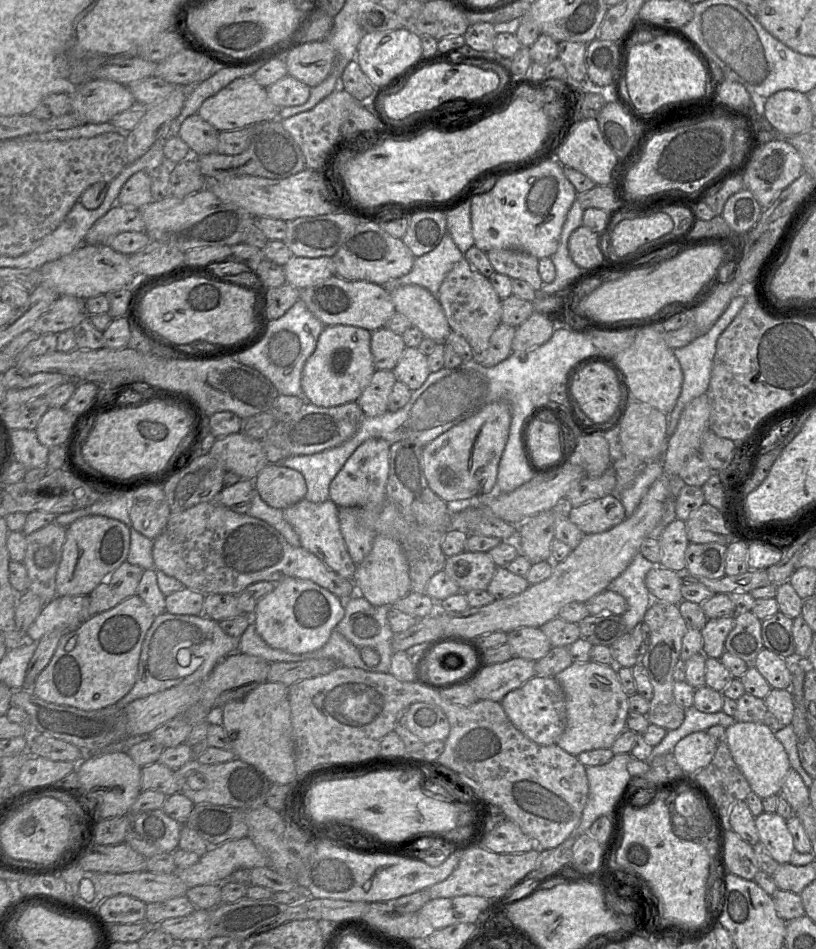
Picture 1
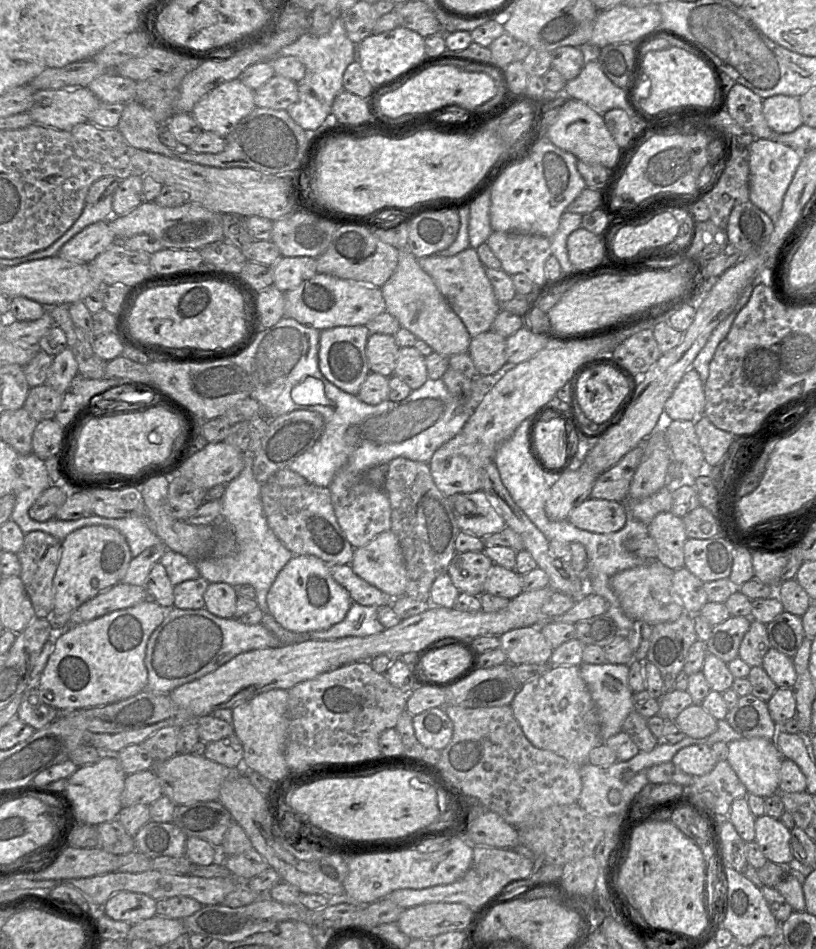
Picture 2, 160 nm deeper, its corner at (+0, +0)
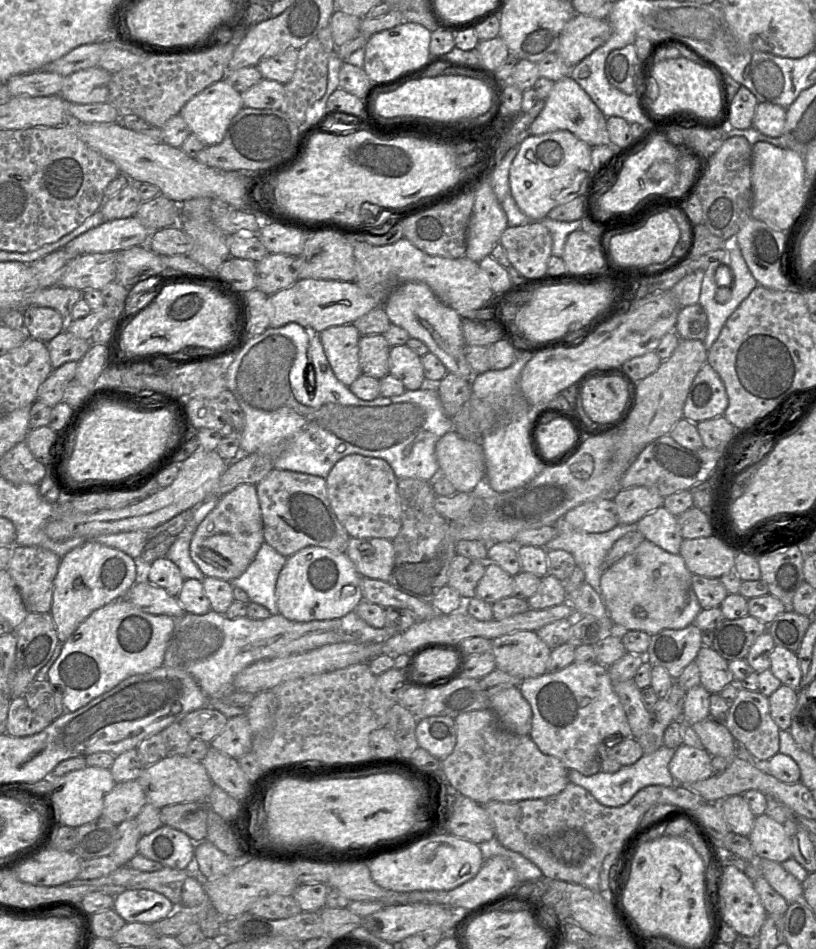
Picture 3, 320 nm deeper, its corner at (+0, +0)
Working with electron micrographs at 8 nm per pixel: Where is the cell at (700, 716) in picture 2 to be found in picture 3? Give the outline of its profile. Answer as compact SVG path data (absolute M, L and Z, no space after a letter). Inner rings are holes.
M708 717L693 724L692 728L711 756L720 756L729 761L736 757L736 741L724 722Z

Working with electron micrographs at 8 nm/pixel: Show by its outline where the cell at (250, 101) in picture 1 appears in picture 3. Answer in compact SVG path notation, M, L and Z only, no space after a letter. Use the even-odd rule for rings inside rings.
M220 80L192 97L179 115L191 133L210 146L224 139L231 120L243 107L241 93L225 80Z

